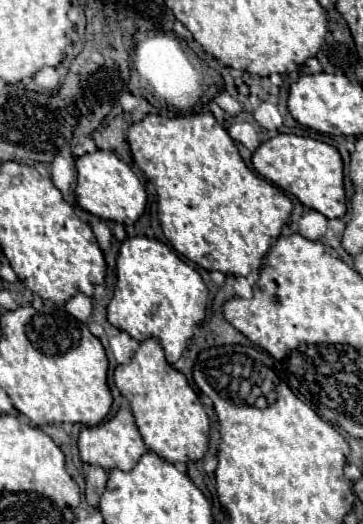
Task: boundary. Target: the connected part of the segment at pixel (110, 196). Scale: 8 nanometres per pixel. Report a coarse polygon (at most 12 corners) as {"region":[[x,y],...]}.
{"region":[[112,151],[76,159],[78,205],[132,225],[146,189]]}

